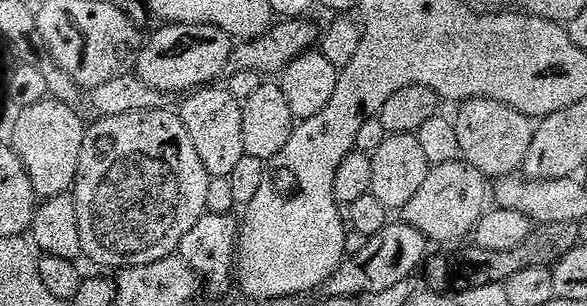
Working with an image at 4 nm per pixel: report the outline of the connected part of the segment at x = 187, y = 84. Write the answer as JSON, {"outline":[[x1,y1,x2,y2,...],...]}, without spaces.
{"outline":[[170,24,161,27,161,32,156,32,152,36,152,41,141,47,140,57,136,63,135,75,142,78,142,82,146,82,150,86,154,86,163,92,173,94,191,93,197,88,211,85,220,75,225,75,228,67,228,59,232,57,234,41,222,30,218,30,214,26,206,26,205,24]]}

